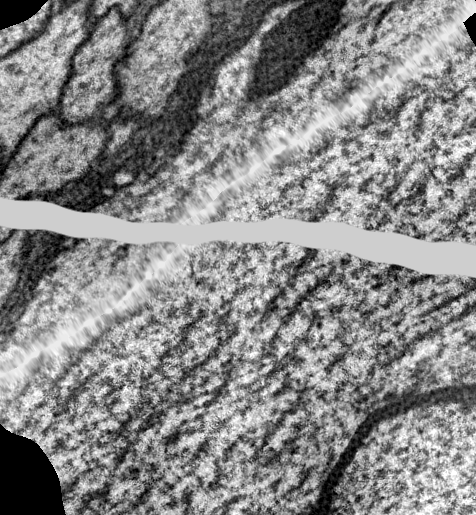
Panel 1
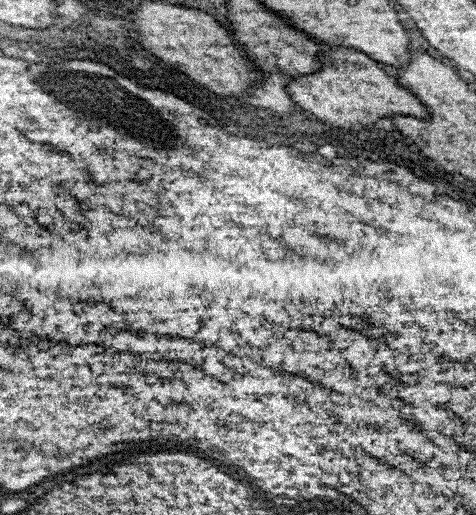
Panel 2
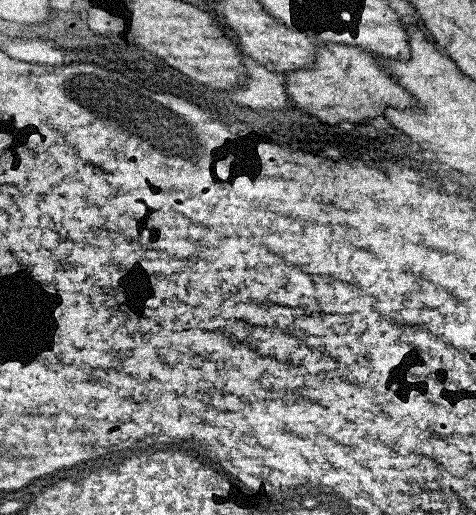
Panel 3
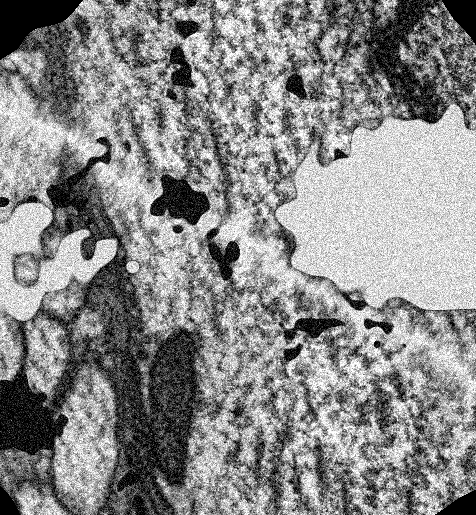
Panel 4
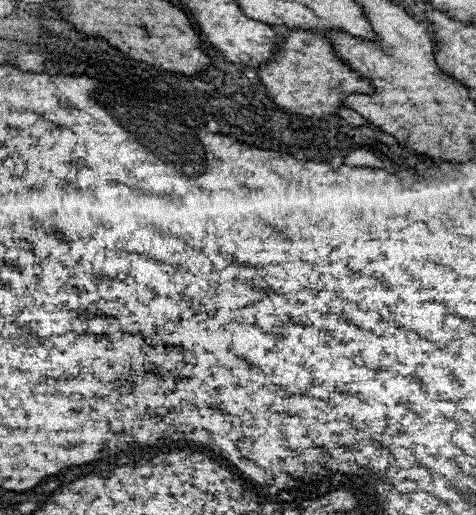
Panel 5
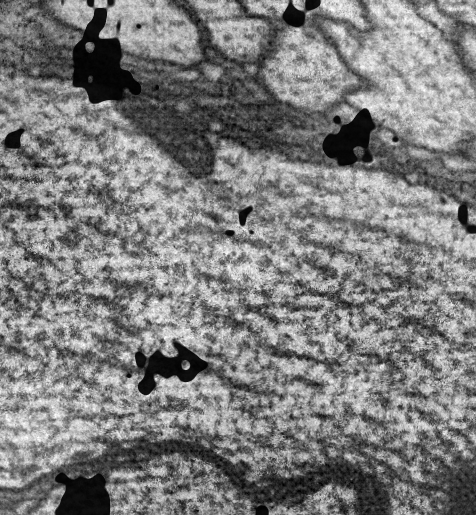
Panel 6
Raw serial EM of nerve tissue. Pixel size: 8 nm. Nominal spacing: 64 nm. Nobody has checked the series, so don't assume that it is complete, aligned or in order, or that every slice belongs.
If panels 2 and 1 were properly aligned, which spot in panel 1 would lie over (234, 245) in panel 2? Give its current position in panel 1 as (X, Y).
(221, 262)

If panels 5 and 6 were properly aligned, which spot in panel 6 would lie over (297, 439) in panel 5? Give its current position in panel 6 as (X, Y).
(288, 440)

